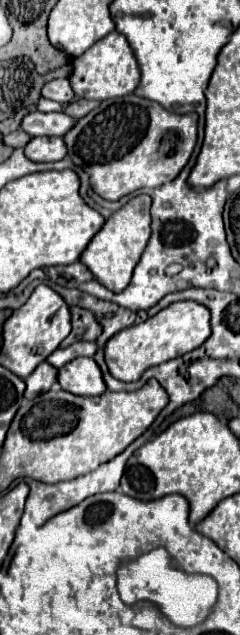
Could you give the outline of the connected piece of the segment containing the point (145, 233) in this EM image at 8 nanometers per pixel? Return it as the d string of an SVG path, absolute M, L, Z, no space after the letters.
M138 194L130 198L120 210L116 210L110 218L106 218L104 226L90 240L86 250L80 256L80 262L88 266L92 276L112 292L122 292L122 288L132 278L132 268L140 260L140 252L144 252L144 244L150 236L150 216L148 216L150 196Z

